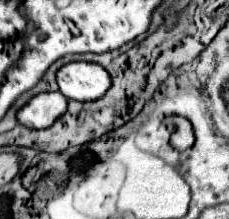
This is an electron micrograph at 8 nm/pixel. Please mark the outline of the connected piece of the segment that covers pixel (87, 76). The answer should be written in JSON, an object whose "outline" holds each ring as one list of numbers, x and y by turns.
{"outline":[[70,62,56,74,60,92,70,100,98,100,110,88,110,74,100,64]]}

